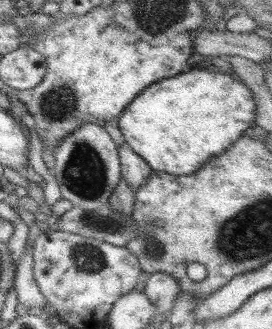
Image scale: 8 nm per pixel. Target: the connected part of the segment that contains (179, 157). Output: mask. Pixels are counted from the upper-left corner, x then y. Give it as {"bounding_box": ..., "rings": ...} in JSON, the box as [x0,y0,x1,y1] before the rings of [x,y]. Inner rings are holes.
{"bounding_box":[117,68,255,175],"rings":[[[215,68],[195,69],[162,79],[149,85],[117,119],[127,145],[152,168],[170,175],[190,175],[208,160],[225,151],[255,123],[255,99],[252,92],[236,75],[219,72]]]}

